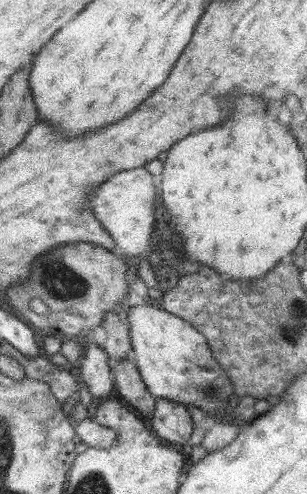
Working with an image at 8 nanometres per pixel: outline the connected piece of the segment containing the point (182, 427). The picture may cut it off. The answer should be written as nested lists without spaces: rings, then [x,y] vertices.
[[[155,398],[154,407],[153,416],[147,423],[152,433],[166,440],[170,446],[175,448],[180,448],[189,442],[194,431],[189,406],[164,398]]]

